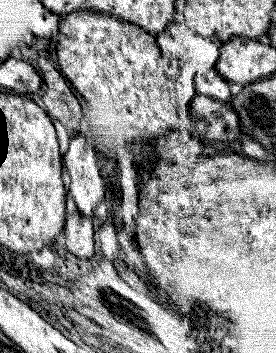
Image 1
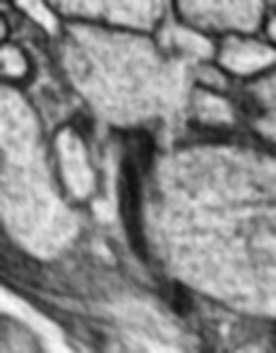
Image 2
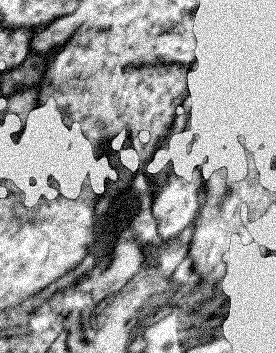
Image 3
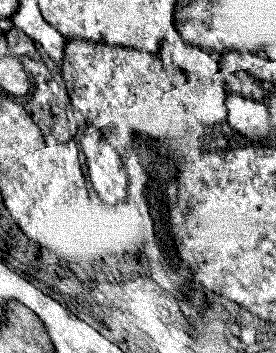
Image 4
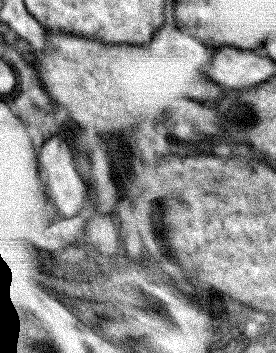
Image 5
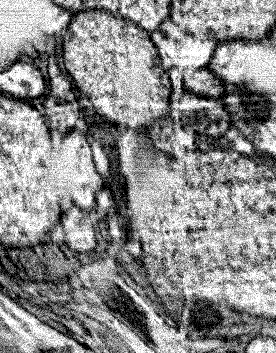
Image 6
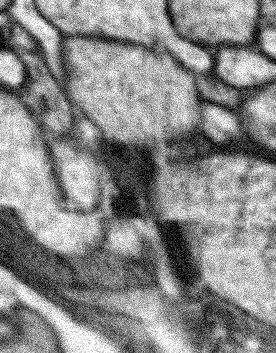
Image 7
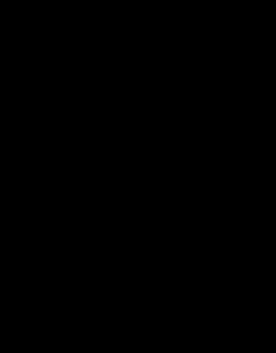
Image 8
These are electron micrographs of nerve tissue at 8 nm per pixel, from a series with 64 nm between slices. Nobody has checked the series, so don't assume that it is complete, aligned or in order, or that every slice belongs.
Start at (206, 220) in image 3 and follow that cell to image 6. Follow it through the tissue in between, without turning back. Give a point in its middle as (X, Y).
(15, 188)

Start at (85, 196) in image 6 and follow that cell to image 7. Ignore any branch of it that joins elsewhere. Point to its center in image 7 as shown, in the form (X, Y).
(81, 178)

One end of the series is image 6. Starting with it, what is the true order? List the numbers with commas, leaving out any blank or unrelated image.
6, 1, 5, 2, 4, 7, 3

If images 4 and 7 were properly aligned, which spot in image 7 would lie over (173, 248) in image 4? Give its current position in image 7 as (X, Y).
(179, 255)

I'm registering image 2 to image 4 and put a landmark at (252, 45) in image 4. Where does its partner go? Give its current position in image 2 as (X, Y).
(253, 29)

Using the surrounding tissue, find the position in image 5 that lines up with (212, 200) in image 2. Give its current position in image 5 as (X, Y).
(245, 205)

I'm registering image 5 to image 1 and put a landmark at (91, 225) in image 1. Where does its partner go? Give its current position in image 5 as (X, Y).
(110, 222)

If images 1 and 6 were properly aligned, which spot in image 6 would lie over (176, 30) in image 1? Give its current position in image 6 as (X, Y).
(173, 30)

